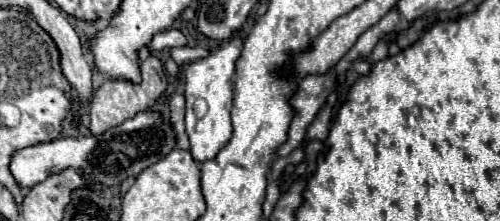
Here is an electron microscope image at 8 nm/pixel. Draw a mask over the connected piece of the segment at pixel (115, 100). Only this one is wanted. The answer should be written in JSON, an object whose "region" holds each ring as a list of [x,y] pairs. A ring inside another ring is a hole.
{"region":[[[141,62],[141,84],[133,84],[129,80],[123,78],[115,78],[115,80],[107,80],[105,84],[99,86],[99,90],[93,94],[91,98],[91,134],[103,134],[105,130],[123,124],[125,120],[133,118],[137,112],[141,110],[149,110],[155,100],[165,92],[167,88],[167,80],[161,80],[157,68],[151,62]]]}

